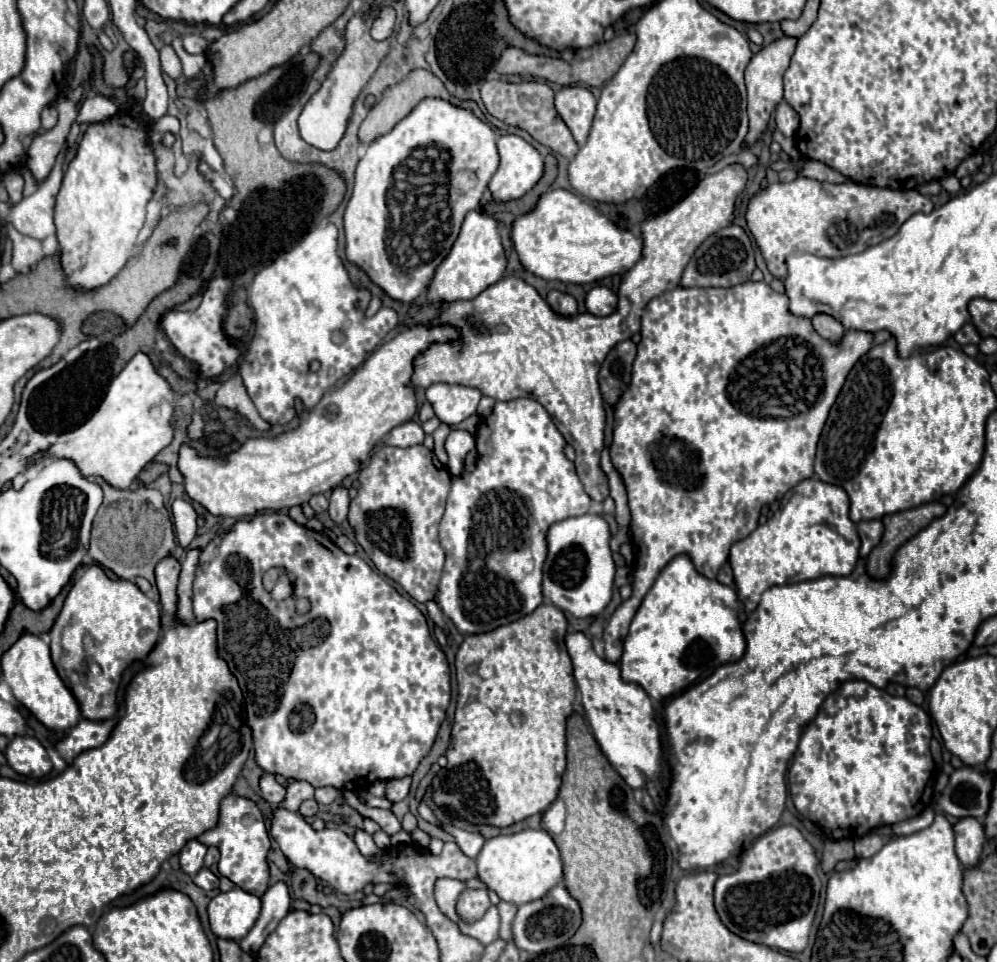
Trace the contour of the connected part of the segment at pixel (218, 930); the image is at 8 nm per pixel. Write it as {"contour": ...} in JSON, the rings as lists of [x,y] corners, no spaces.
{"contour":[[[241,888],[219,892],[209,902],[209,924],[215,938],[239,942],[255,924],[261,908],[261,898]]]}

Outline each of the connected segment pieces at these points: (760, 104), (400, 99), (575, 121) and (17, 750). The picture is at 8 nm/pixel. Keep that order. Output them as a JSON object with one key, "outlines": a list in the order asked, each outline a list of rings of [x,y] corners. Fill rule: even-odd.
{"outlines":[[[[783,36],[779,40],[773,40],[771,44],[763,46],[761,52],[751,58],[751,62],[745,70],[745,84],[747,84],[747,94],[749,94],[749,104],[747,104],[749,134],[747,134],[745,144],[753,144],[763,134],[763,130],[767,128],[767,120],[771,116],[771,110],[775,110],[775,106],[783,100],[783,72],[789,66],[795,46],[797,46],[797,38]]],[[[413,70],[403,82],[399,82],[399,84],[393,86],[393,88],[387,88],[385,94],[383,94],[383,100],[379,100],[379,104],[375,104],[375,106],[369,110],[367,118],[363,120],[363,124],[361,124],[361,128],[359,128],[359,140],[361,140],[363,144],[369,144],[369,142],[373,142],[375,138],[387,134],[387,130],[393,130],[393,126],[395,126],[397,122],[401,122],[423,98],[443,98],[443,100],[447,100],[447,102],[453,102],[453,96],[449,96],[449,92],[445,90],[443,82],[441,82],[437,76],[433,76],[429,70]]],[[[565,86],[555,94],[555,110],[579,146],[585,144],[595,116],[597,100],[585,86]]],[[[15,736],[5,750],[9,766],[27,778],[43,778],[51,770],[51,760],[41,742],[33,736]]]]}

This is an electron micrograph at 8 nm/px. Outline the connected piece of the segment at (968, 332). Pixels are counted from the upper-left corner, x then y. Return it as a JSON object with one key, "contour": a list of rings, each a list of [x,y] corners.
{"contour":[[[967,322],[967,324],[965,324],[953,338],[955,338],[955,342],[957,342],[959,346],[965,346],[965,344],[977,344],[977,342],[981,340],[979,332],[973,328],[971,322]]]}

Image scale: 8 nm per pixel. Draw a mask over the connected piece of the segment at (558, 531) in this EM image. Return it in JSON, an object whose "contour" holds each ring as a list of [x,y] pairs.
{"contour":[[[583,514],[549,526],[549,554],[543,566],[543,596],[547,602],[575,618],[601,614],[613,594],[615,564],[609,550],[609,526],[597,514]]]}

